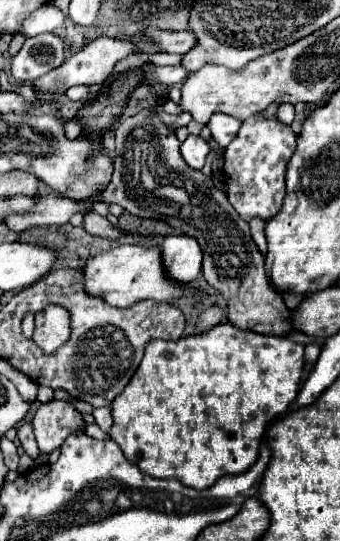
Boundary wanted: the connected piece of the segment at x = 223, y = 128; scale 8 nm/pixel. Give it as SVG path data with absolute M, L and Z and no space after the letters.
M214 115L214 119L210 119L208 123L214 141L218 141L222 147L226 147L236 137L240 125L240 119L230 119L228 115Z

